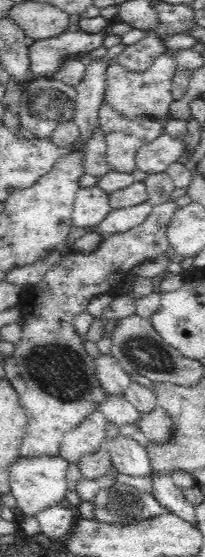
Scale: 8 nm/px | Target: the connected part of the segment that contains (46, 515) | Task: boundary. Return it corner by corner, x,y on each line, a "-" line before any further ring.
55,505
42,510
37,515
41,534
46,535
51,541
60,541
74,532
74,525
78,515
73,509
68,510
64,506

